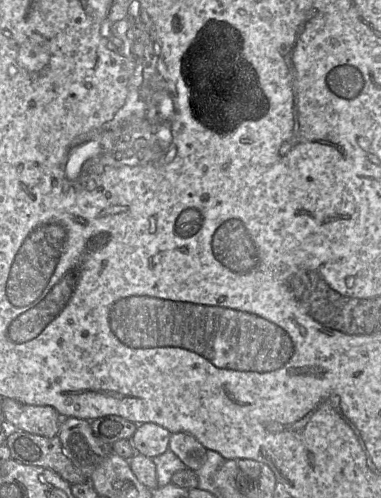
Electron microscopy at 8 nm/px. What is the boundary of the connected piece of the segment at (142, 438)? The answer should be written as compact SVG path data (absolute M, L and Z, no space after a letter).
M144 423L137 427L131 443L134 453L154 458L169 449L171 432L155 423Z

